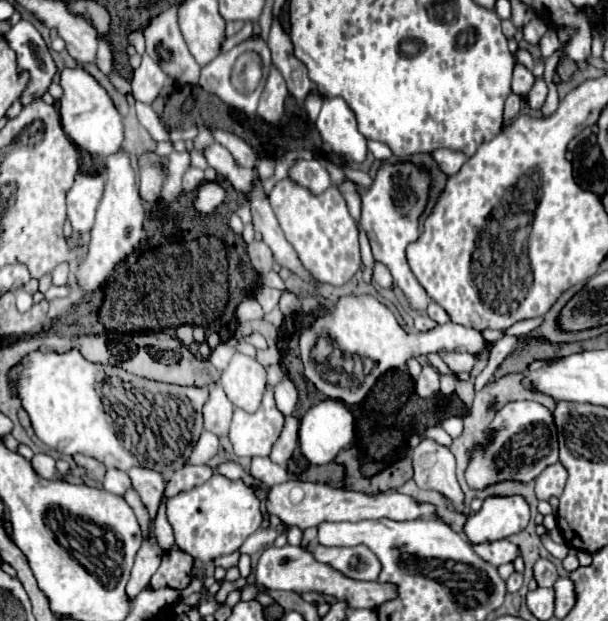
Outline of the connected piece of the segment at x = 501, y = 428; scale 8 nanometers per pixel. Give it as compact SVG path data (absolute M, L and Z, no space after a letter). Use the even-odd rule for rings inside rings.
M509 401L505 403L489 425L491 439L487 445L473 445L469 451L469 465L465 469L465 481L469 489L483 491L499 481L533 481L545 467L559 461L557 427L553 413L535 401Z

